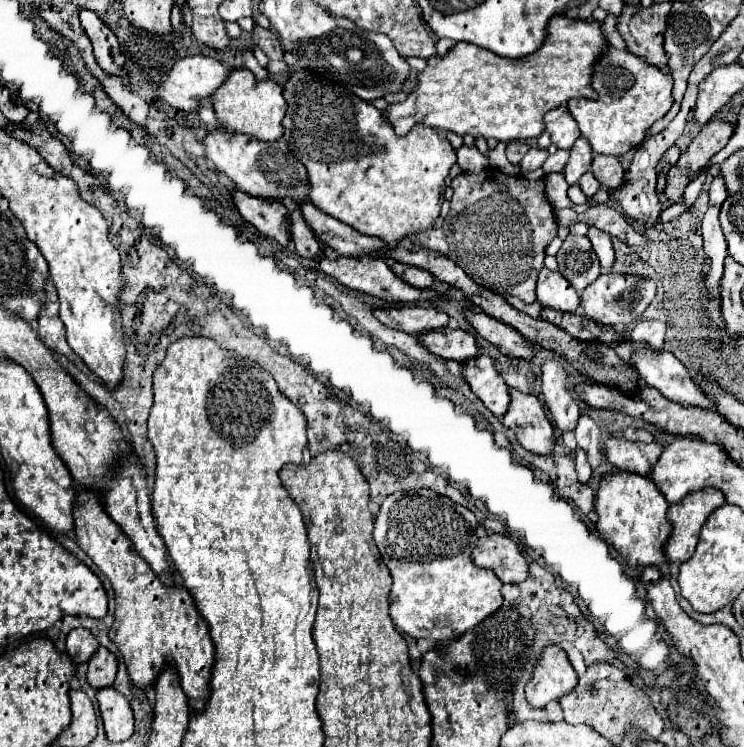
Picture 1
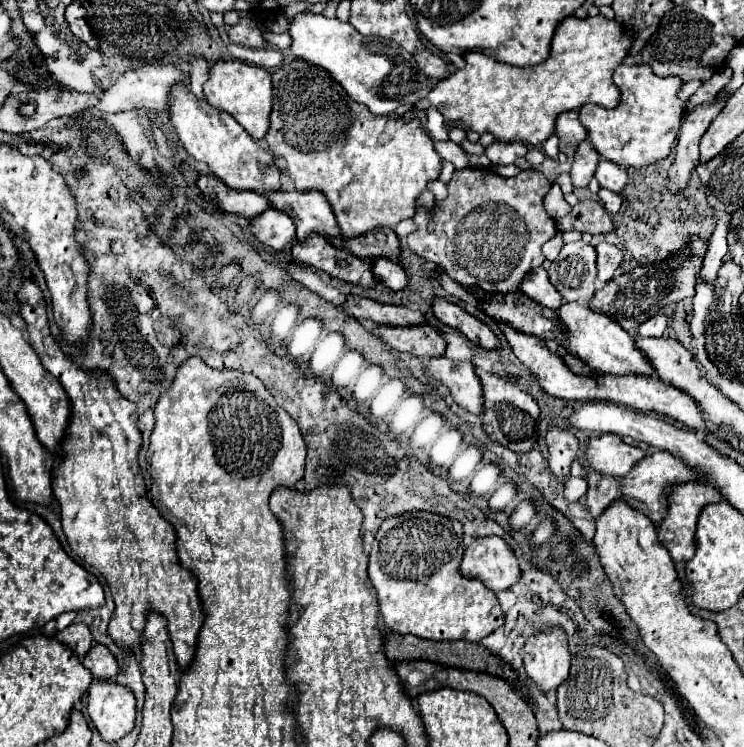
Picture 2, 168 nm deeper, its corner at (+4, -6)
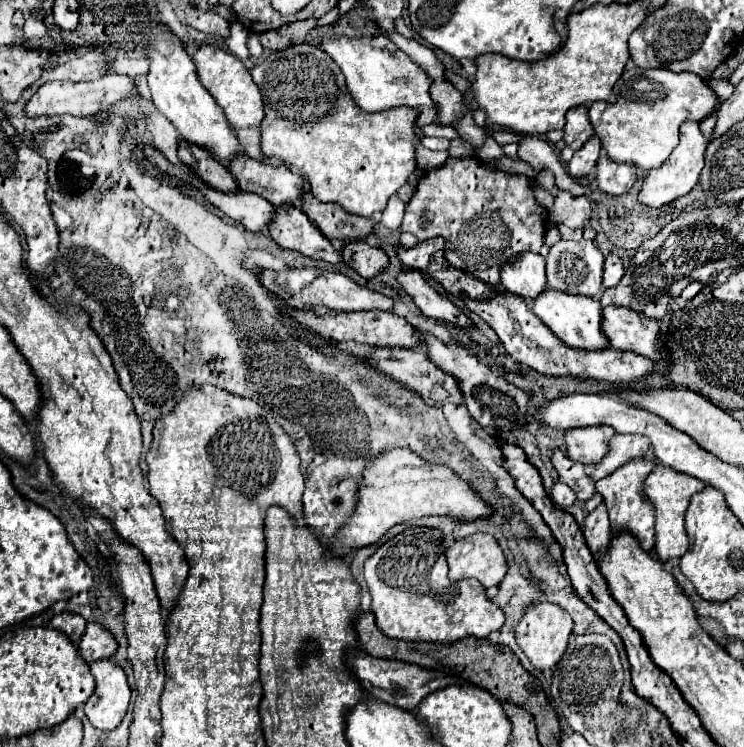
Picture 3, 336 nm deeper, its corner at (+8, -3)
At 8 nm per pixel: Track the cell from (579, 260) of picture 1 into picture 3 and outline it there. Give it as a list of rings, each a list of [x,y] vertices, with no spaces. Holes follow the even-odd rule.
[[[560,240],[546,256],[546,276],[552,290],[564,290],[566,294],[596,296],[602,290],[602,264],[604,256],[592,240]]]

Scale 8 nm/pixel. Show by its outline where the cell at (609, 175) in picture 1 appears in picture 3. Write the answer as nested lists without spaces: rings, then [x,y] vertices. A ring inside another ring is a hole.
[[[602,156],[596,164],[596,182],[598,188],[606,194],[624,194],[636,182],[636,166],[618,164],[608,156]]]

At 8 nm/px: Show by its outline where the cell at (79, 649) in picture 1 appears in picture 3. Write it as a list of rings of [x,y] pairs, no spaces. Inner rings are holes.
[[[62,612],[60,616],[54,616],[52,618],[52,626],[60,632],[64,632],[74,644],[80,642],[80,638],[84,636],[84,630],[86,630],[86,620],[78,614],[72,614],[72,612]]]

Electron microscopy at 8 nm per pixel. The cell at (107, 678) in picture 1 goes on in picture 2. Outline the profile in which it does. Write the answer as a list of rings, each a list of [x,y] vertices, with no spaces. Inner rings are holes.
[[[96,643],[82,659],[84,667],[92,671],[96,679],[116,679],[118,675],[118,663],[116,657],[110,653],[106,645]]]

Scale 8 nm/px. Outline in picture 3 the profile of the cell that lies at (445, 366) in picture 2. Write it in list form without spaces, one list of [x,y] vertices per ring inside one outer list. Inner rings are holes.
[[[378,348],[372,358],[370,364],[376,366],[378,370],[386,372],[388,376],[392,376],[394,380],[402,382],[404,386],[416,390],[422,400],[430,406],[442,406],[446,402],[454,402],[454,404],[464,404],[464,396],[460,394],[460,386],[456,382],[456,378],[452,378],[452,374],[440,370],[436,364],[430,362],[426,352],[420,350],[408,350],[408,348]]]

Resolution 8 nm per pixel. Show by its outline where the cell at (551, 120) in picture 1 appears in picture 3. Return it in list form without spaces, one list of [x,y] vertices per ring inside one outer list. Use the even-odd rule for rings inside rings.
[[[574,106],[566,114],[566,126],[564,126],[564,142],[568,148],[578,150],[590,136],[594,134],[592,124],[588,120],[588,108],[586,106]]]

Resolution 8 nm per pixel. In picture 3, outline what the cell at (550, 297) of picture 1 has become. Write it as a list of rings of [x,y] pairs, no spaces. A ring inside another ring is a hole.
[[[524,252],[508,262],[500,272],[500,284],[522,298],[538,298],[546,290],[544,258],[540,254]]]

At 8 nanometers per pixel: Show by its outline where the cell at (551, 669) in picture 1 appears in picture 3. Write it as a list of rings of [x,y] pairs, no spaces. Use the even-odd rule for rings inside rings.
[[[548,602],[528,606],[526,614],[522,616],[520,624],[516,626],[516,642],[518,642],[518,646],[530,658],[532,666],[536,670],[540,670],[540,672],[552,670],[560,662],[560,658],[564,656],[570,634],[572,634],[572,618],[568,616],[568,612],[564,612],[560,606],[548,604]]]

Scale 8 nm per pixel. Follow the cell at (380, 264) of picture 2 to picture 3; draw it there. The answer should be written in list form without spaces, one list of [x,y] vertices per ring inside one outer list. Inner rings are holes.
[[[350,242],[342,248],[342,258],[360,276],[374,278],[388,266],[388,256],[382,248],[368,242]]]

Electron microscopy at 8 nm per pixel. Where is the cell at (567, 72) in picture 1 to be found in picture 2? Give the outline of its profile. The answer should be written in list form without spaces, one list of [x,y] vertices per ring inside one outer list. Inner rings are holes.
[[[604,15],[586,17],[586,19],[568,17],[568,19],[564,19],[564,21],[558,25],[558,29],[556,29],[556,55],[550,55],[548,61],[544,61],[542,65],[534,65],[534,67],[514,67],[514,65],[506,65],[506,63],[494,61],[494,59],[488,57],[488,55],[480,55],[480,53],[474,53],[474,51],[472,51],[472,53],[464,55],[466,67],[460,69],[460,71],[456,71],[456,73],[452,73],[450,77],[438,81],[438,85],[432,87],[432,91],[428,93],[428,97],[424,97],[422,101],[418,101],[414,109],[436,107],[436,109],[444,115],[444,121],[446,121],[446,123],[450,123],[450,121],[462,121],[466,127],[470,127],[472,131],[478,131],[480,135],[486,133],[486,131],[492,133],[498,141],[522,141],[522,143],[526,143],[526,145],[540,145],[540,143],[544,143],[548,137],[554,135],[554,131],[556,131],[554,123],[556,123],[556,119],[558,119],[560,113],[564,113],[564,111],[578,111],[578,109],[580,109],[582,105],[586,105],[586,103],[598,103],[598,105],[604,105],[604,107],[608,107],[608,109],[614,109],[616,105],[620,105],[620,89],[614,85],[612,73],[614,73],[614,69],[622,63],[622,59],[628,55],[628,51],[630,51],[630,47],[632,47],[632,41],[634,41],[634,39],[632,39],[632,33],[630,33],[624,25],[620,25],[616,19],[606,19]]]

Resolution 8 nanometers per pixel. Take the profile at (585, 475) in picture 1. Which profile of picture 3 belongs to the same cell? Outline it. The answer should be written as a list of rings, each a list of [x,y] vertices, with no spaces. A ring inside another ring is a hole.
[[[556,482],[552,486],[552,500],[560,506],[560,508],[566,508],[566,506],[572,506],[576,502],[576,494],[572,494],[572,488],[568,488],[566,484],[562,482]]]

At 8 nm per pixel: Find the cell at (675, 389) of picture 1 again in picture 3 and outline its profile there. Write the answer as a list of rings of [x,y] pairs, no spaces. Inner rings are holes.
[[[548,288],[534,300],[532,310],[554,332],[554,336],[560,338],[570,348],[578,348],[578,350],[610,348],[610,342],[602,330],[602,304],[598,300],[592,300],[590,296],[572,296]]]

